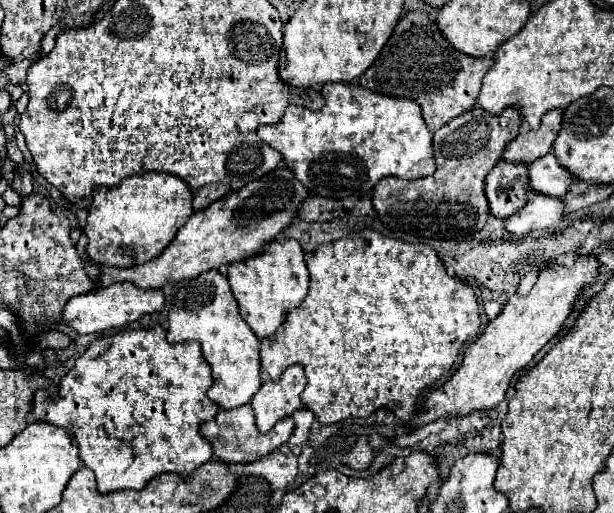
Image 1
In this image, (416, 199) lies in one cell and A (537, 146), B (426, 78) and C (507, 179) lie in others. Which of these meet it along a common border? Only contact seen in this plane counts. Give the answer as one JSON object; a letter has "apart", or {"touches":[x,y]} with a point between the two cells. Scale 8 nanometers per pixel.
{"A":{"touches":[509,142]},"B":{"touches":[454,117]},"C":{"touches":[485,184]}}

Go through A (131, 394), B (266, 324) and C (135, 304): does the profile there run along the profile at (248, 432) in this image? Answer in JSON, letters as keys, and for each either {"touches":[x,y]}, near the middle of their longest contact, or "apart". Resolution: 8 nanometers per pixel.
{"A":{"touches":[205,436]},"B":"apart","C":"apart"}

